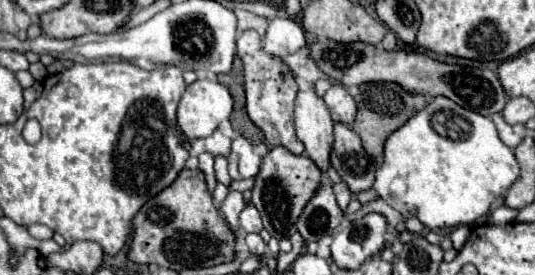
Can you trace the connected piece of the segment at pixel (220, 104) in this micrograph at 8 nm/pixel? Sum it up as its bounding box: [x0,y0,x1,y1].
[178,80,232,140]

